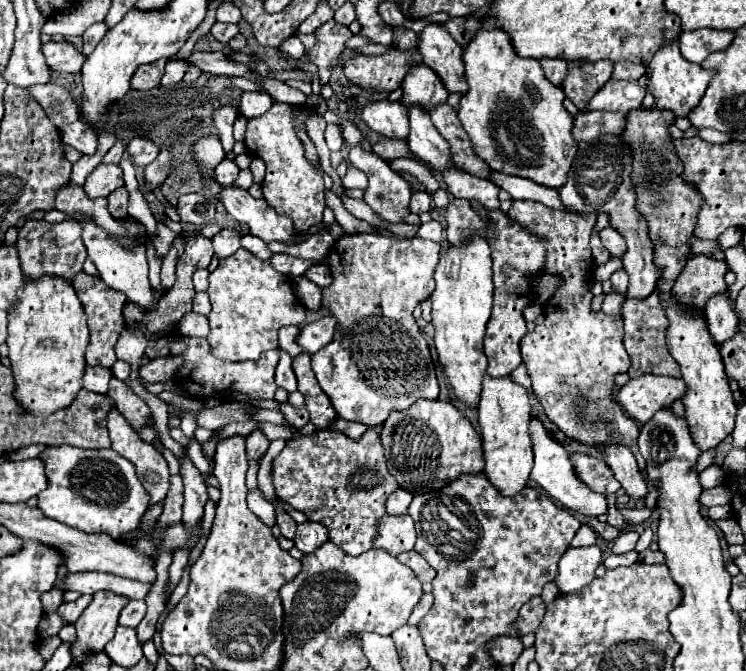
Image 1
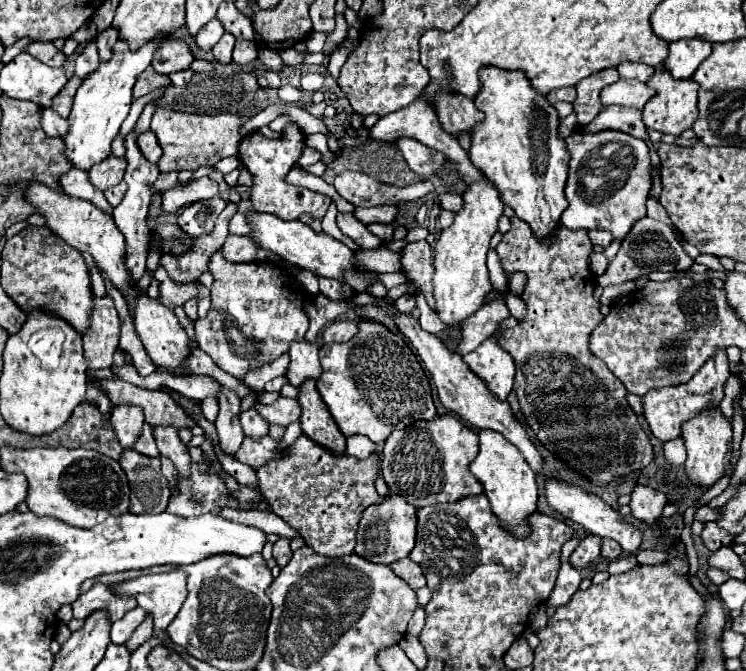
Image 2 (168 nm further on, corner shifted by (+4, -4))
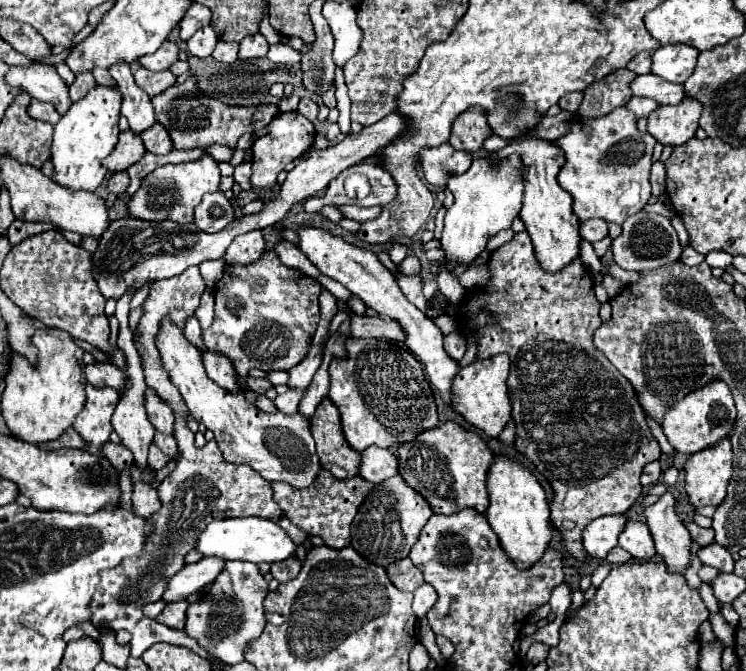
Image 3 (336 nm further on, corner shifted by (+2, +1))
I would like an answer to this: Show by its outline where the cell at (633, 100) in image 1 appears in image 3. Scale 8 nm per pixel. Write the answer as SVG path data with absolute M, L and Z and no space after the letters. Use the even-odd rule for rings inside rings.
M652 73L638 75L630 83L630 91L632 91L632 95L654 99L658 105L676 105L684 97L684 87L682 85L668 83L668 81L656 77Z

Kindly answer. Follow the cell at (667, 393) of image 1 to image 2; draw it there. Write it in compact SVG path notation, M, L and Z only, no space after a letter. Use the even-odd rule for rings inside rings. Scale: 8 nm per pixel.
M716 352L716 356L708 360L690 382L674 388L658 388L658 392L648 392L648 396L644 396L644 418L650 424L652 434L662 442L680 438L684 422L688 422L690 418L698 416L700 412L712 406L720 406L728 376L730 376L730 370L728 370L726 352Z

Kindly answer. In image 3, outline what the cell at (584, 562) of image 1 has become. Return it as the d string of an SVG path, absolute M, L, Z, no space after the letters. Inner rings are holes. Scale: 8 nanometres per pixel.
M604 515L594 519L592 523L586 525L582 533L582 543L584 549L598 559L607 557L608 551L616 545L616 539L620 531L624 529L624 523L628 519L624 515Z

